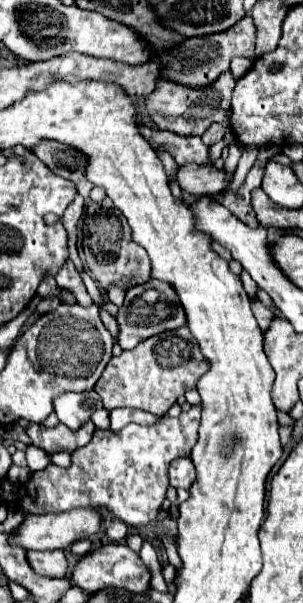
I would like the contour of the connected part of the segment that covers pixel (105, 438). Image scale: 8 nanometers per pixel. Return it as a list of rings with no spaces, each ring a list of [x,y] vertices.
[[[192,405],[188,411],[182,411],[176,419],[174,417],[160,417],[158,423],[142,427],[130,423],[122,427],[122,431],[114,433],[110,429],[96,429],[88,447],[82,447],[72,453],[72,465],[62,469],[50,463],[46,469],[36,471],[30,479],[18,487],[18,503],[26,513],[64,513],[70,507],[92,507],[100,513],[110,511],[118,519],[128,525],[144,525],[156,519],[162,501],[166,499],[168,489],[168,465],[178,457],[188,457],[196,439],[198,439],[198,425],[200,425],[200,405]]]

